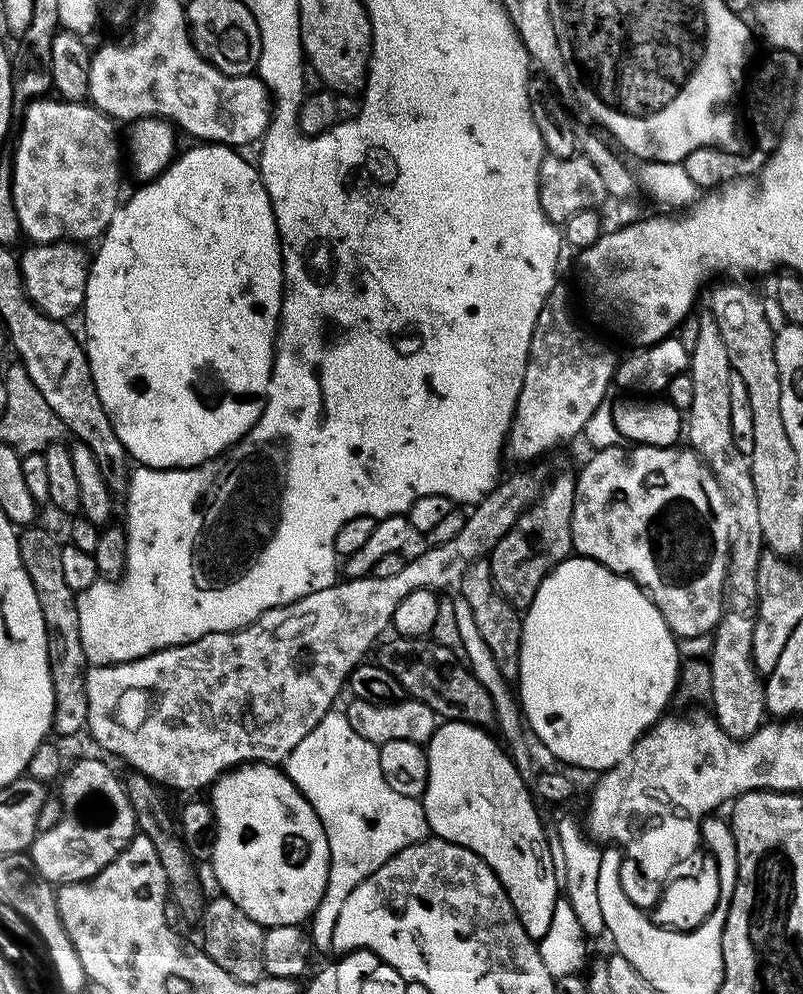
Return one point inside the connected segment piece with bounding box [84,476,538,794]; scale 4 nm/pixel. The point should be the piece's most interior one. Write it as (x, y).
(183, 716)

